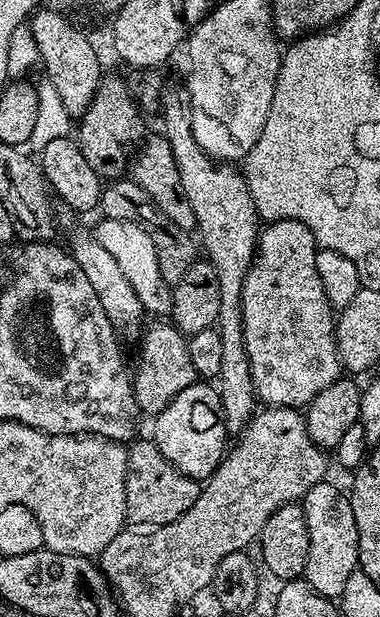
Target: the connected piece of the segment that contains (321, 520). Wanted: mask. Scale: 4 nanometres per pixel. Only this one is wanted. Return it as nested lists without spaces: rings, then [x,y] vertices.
[[[327,479],[319,481],[303,496],[301,502],[305,523],[309,523],[309,559],[305,579],[321,595],[339,599],[345,591],[349,575],[359,569],[359,540],[350,496],[329,482]]]

